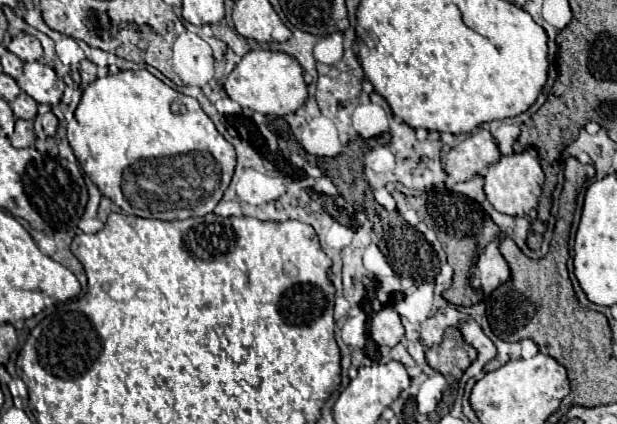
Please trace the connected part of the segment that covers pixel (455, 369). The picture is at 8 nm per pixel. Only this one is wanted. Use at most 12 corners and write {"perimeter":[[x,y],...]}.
{"perimeter":[[447,328],[443,342],[425,356],[431,368],[457,382],[475,348],[459,328]]}

